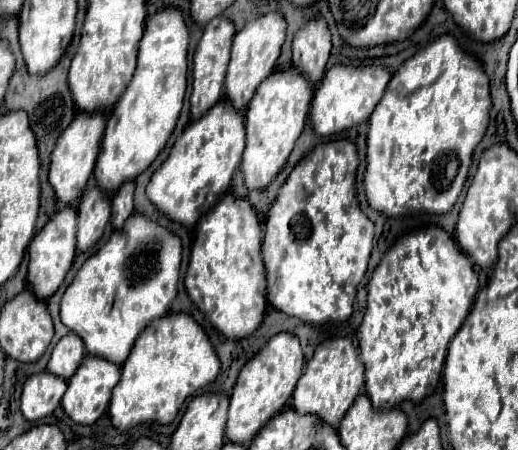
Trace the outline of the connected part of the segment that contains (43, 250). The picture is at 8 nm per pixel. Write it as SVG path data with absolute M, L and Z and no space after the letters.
M63 207L47 221L47 225L29 243L27 283L31 285L33 293L37 293L37 297L41 297L41 301L47 301L61 287L61 283L75 259L75 227L77 227L77 213L71 207Z

